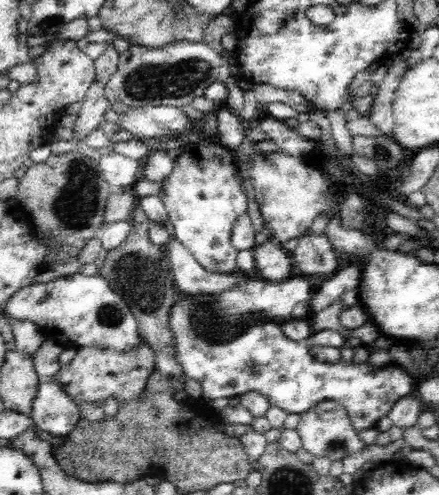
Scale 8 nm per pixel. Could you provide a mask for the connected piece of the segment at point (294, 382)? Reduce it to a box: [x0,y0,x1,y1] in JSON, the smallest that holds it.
[170,296,416,432]

